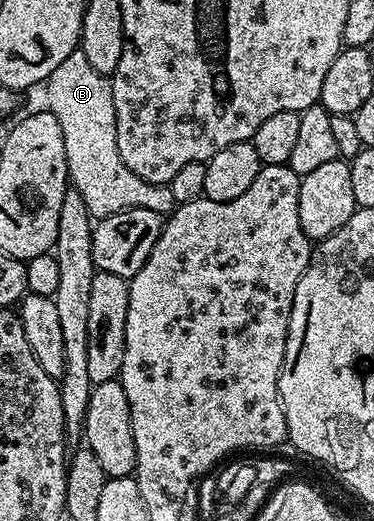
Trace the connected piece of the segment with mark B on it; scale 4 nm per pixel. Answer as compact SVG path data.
M80 48L71 52L55 72L46 78L43 83L43 91L47 101L47 109L53 113L55 120L59 120L59 128L63 128L63 148L67 152L67 164L69 165L69 181L72 189L83 196L83 204L87 204L90 215L100 220L111 216L115 212L123 212L131 208L151 208L151 212L159 212L162 216L173 213L175 203L168 186L153 186L147 180L139 180L127 164L123 164L123 156L119 156L119 144L117 143L117 129L115 128L115 100L113 99L113 84L106 75L95 72L83 56Z

